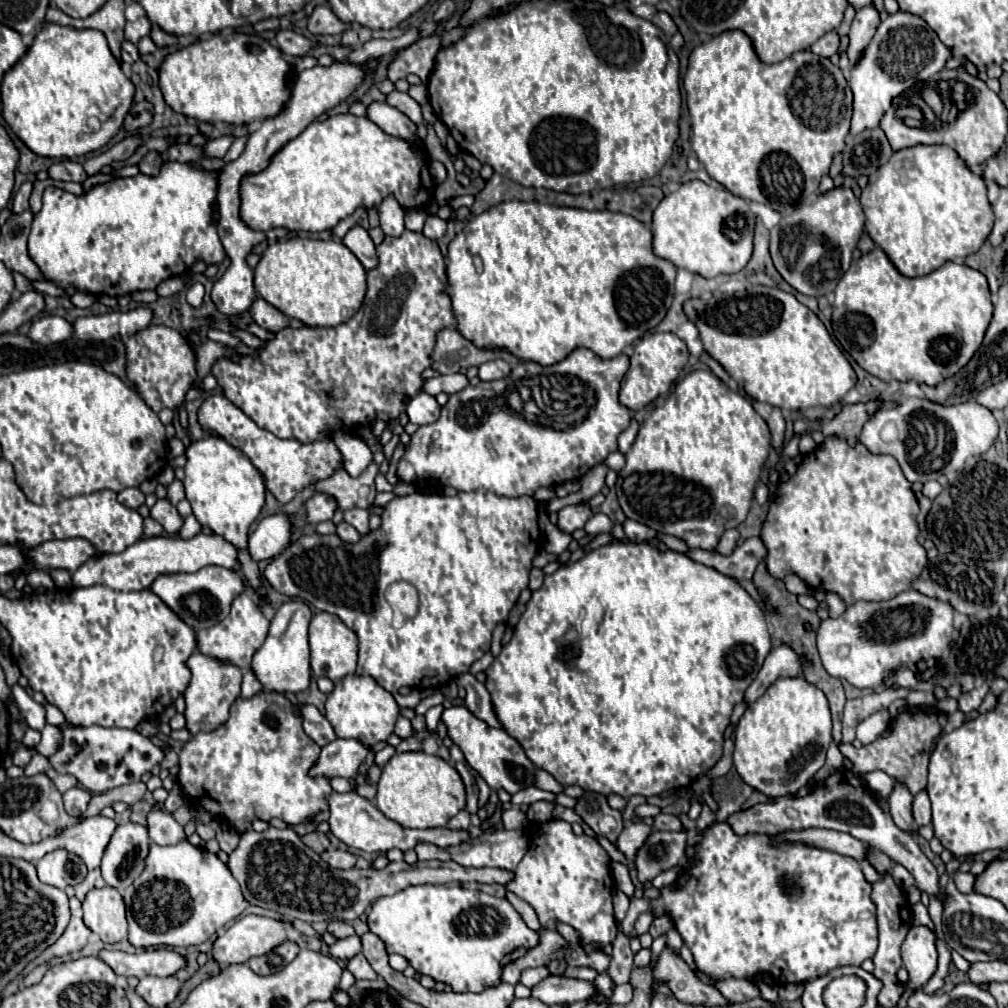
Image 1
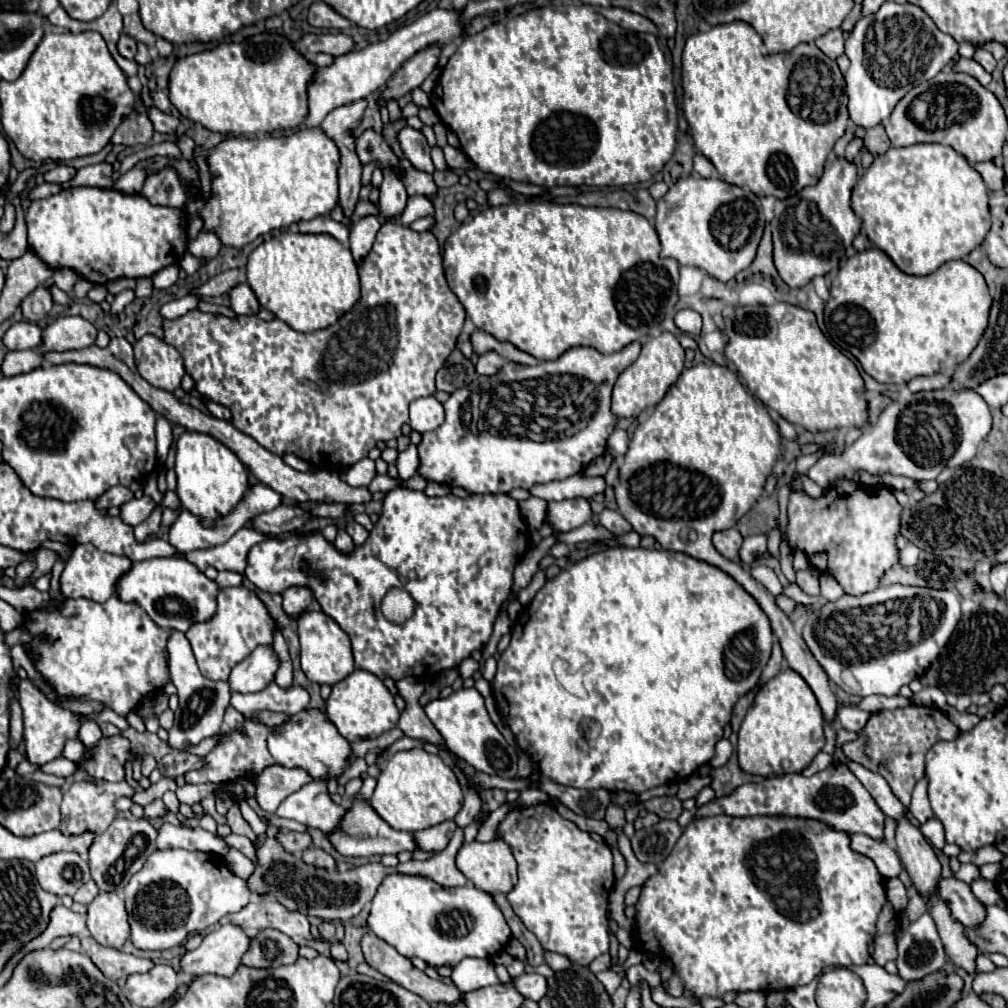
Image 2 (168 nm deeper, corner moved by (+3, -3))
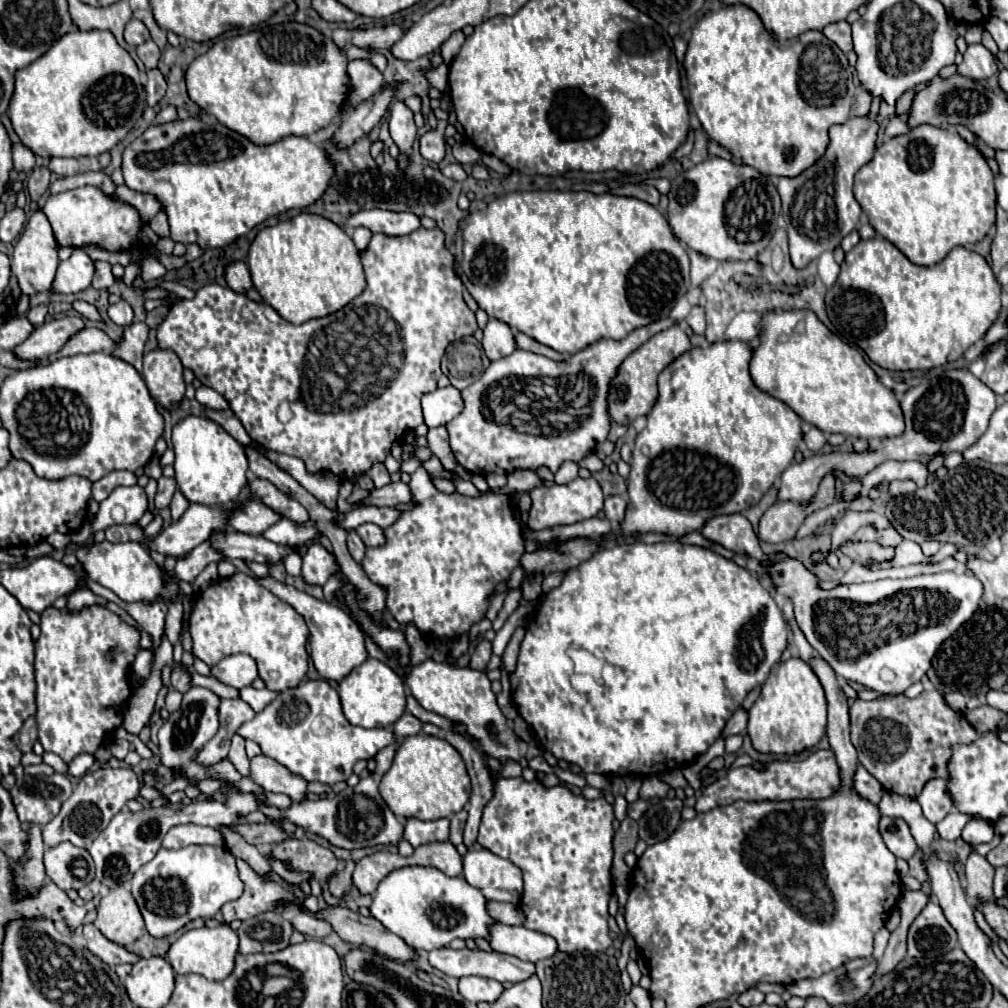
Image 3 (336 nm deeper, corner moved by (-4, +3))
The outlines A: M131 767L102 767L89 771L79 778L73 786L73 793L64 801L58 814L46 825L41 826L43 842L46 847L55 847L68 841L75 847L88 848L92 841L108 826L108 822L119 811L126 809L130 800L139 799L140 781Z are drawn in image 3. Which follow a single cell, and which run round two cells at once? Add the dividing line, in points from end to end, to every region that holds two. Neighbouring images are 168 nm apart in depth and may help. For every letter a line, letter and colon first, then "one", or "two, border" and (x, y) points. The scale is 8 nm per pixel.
A: one

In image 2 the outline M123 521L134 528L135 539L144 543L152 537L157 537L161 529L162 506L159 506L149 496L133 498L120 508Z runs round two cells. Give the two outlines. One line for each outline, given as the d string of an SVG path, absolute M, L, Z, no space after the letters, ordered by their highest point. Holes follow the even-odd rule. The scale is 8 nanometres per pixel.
M144 495L141 498L133 498L128 503L125 503L120 508L120 516L123 521L131 527L135 528L139 523L145 522L152 515L153 510L156 510L158 505L149 496Z
M162 506L156 507L153 510L152 515L145 519L145 522L139 523L137 527L134 528L135 539L138 543L144 543L145 540L150 540L152 537L157 537L157 533L161 529L161 514Z

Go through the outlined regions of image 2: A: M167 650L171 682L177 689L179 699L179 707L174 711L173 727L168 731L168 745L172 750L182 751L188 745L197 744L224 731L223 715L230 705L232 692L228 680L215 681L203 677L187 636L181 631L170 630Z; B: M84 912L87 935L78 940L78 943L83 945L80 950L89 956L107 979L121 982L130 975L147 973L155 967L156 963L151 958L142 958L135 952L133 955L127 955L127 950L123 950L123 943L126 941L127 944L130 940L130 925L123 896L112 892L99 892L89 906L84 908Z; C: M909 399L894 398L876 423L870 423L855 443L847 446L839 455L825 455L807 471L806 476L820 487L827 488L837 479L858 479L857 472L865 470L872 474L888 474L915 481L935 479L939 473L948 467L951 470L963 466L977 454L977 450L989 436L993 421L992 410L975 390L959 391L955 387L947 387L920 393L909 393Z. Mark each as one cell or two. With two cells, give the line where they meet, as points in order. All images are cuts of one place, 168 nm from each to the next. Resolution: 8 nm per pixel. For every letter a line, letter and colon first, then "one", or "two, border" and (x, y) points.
A: one
B: two, border (87, 935), (94, 938), (100, 944), (122, 950)
C: one

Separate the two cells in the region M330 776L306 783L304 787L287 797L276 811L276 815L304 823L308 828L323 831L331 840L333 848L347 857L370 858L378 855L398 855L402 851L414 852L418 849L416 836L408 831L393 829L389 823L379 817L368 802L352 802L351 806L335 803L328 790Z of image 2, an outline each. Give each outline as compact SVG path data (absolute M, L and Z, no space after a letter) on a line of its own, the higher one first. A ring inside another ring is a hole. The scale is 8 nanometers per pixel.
M330 776L306 783L304 787L287 797L276 815L304 823L308 828L317 828L327 836L341 827L348 806L335 803L328 790Z
M359 800L352 802L348 808L349 811L341 821L341 827L328 836L333 848L340 855L373 859L378 855L393 854L397 856L402 851L414 852L418 849L416 836L413 833L393 829L389 823L379 817L370 803Z

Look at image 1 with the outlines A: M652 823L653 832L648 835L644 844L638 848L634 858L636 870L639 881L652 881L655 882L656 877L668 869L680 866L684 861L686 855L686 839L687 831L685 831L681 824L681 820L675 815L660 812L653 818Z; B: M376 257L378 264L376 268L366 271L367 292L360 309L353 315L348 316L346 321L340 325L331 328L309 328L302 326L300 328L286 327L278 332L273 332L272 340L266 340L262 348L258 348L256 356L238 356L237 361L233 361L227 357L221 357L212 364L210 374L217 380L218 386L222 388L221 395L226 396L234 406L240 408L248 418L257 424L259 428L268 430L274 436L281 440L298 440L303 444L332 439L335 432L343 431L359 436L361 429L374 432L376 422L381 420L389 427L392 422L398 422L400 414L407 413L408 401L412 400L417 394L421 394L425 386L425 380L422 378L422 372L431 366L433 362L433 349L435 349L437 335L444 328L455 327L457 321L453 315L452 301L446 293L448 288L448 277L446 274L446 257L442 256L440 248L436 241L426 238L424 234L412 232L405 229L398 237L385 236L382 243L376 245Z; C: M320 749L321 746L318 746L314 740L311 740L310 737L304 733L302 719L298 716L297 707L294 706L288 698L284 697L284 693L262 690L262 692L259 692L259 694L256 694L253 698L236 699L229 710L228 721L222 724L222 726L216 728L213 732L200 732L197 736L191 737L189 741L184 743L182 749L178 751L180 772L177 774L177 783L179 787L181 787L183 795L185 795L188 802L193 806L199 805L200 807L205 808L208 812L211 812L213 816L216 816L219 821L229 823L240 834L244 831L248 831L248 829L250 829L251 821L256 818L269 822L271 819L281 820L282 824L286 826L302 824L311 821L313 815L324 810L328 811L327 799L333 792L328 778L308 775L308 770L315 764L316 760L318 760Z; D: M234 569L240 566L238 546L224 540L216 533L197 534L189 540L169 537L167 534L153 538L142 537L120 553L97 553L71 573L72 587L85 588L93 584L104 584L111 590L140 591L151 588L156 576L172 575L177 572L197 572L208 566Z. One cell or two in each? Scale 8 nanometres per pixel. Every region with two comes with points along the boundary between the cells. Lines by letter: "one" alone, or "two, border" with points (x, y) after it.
A: two, border (682, 829), (655, 829), (653, 831)
B: one
C: one
D: one

